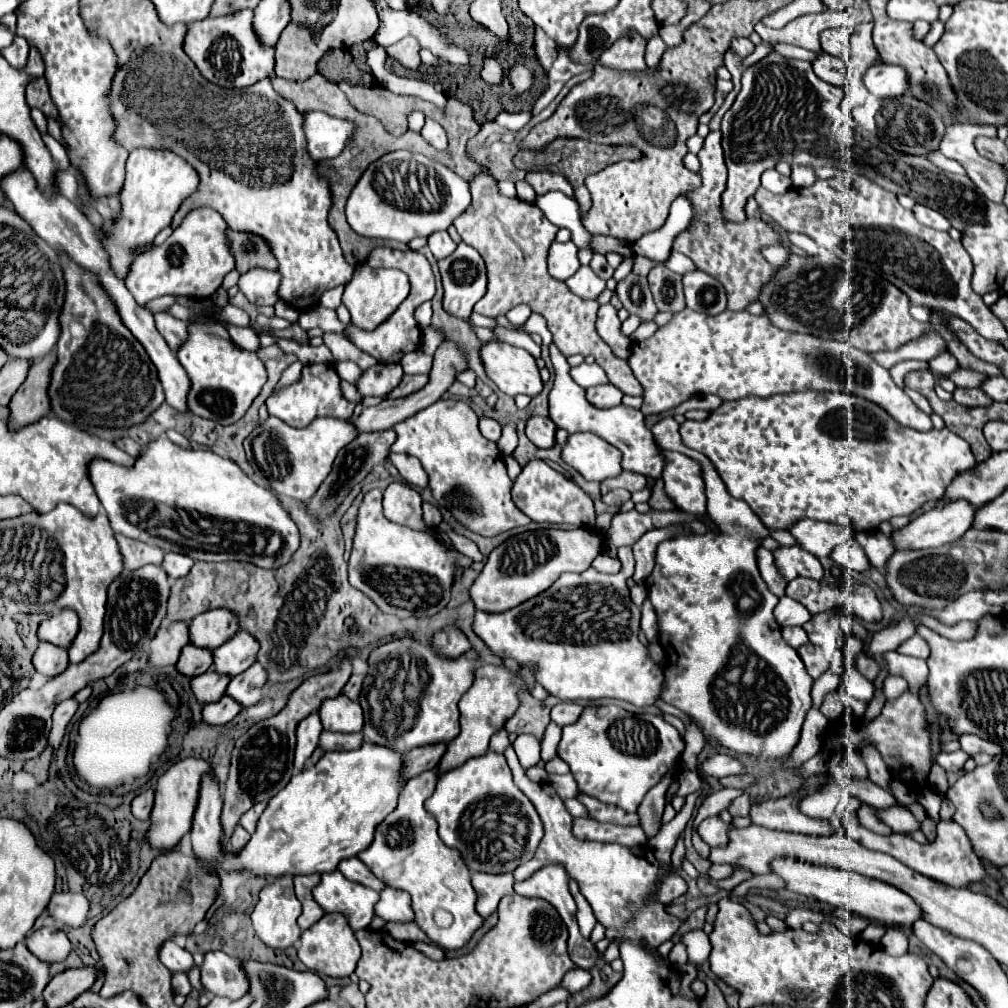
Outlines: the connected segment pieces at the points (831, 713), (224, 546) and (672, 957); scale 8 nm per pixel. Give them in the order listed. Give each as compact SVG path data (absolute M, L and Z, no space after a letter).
M828 693L820 707L822 714L829 720L834 720L843 712L843 706L836 693Z
M159 437L147 445L133 467L93 459L89 463L89 475L113 531L155 545L165 553L183 553L193 561L245 561L263 569L275 569L287 565L299 549L299 529L275 493L257 485L235 461L211 449L183 449L167 437Z
M676 943L671 952L668 955L668 960L671 964L681 966L687 962L688 955L686 951L686 947L681 943Z

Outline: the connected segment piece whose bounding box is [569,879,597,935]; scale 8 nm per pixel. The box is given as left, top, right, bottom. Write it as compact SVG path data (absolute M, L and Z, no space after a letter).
M575 879L569 881L569 891L571 891L571 895L573 895L575 903L577 903L577 921L579 921L579 929L581 929L583 935L591 935L593 927L597 925L597 919L595 919L595 915L593 915L593 911L591 911L591 905L589 905L587 899L581 895L579 885L575 883Z

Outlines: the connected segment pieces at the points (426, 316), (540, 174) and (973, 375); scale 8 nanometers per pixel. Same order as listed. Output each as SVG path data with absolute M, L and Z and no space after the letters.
M425 301L415 309L415 319L417 319L419 327L425 327L431 323L431 301Z
M529 171L525 175L525 181L535 189L537 195L543 195L547 191L561 191L565 195L573 193L573 187L567 179L563 179L563 175L559 173L551 173L551 171Z
M957 369L955 373L949 375L951 381L955 381L957 387L979 387L979 383L985 379L983 373L977 373L977 371L969 371L969 369Z

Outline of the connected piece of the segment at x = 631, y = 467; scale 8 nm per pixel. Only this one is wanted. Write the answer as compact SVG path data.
M551 343L549 345L549 355L551 363L555 369L555 385L549 393L549 417L557 427L565 429L567 433L579 433L579 431L589 431L595 433L597 437L605 439L613 447L617 447L623 453L621 467L633 473L641 475L651 475L653 479L661 477L663 471L663 457L653 441L653 433L645 427L643 423L643 413L639 409L627 407L627 405L617 405L611 409L597 409L585 399L585 389L579 387L571 377L569 377L569 365L565 355Z

